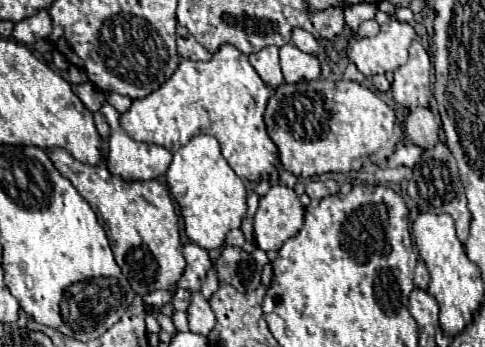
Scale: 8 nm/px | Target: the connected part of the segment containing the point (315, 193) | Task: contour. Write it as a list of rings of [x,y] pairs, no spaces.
[[[326,180],[326,182],[308,182],[306,184],[306,194],[312,198],[312,202],[318,202],[326,196],[332,196],[340,190],[340,186],[334,180]]]

